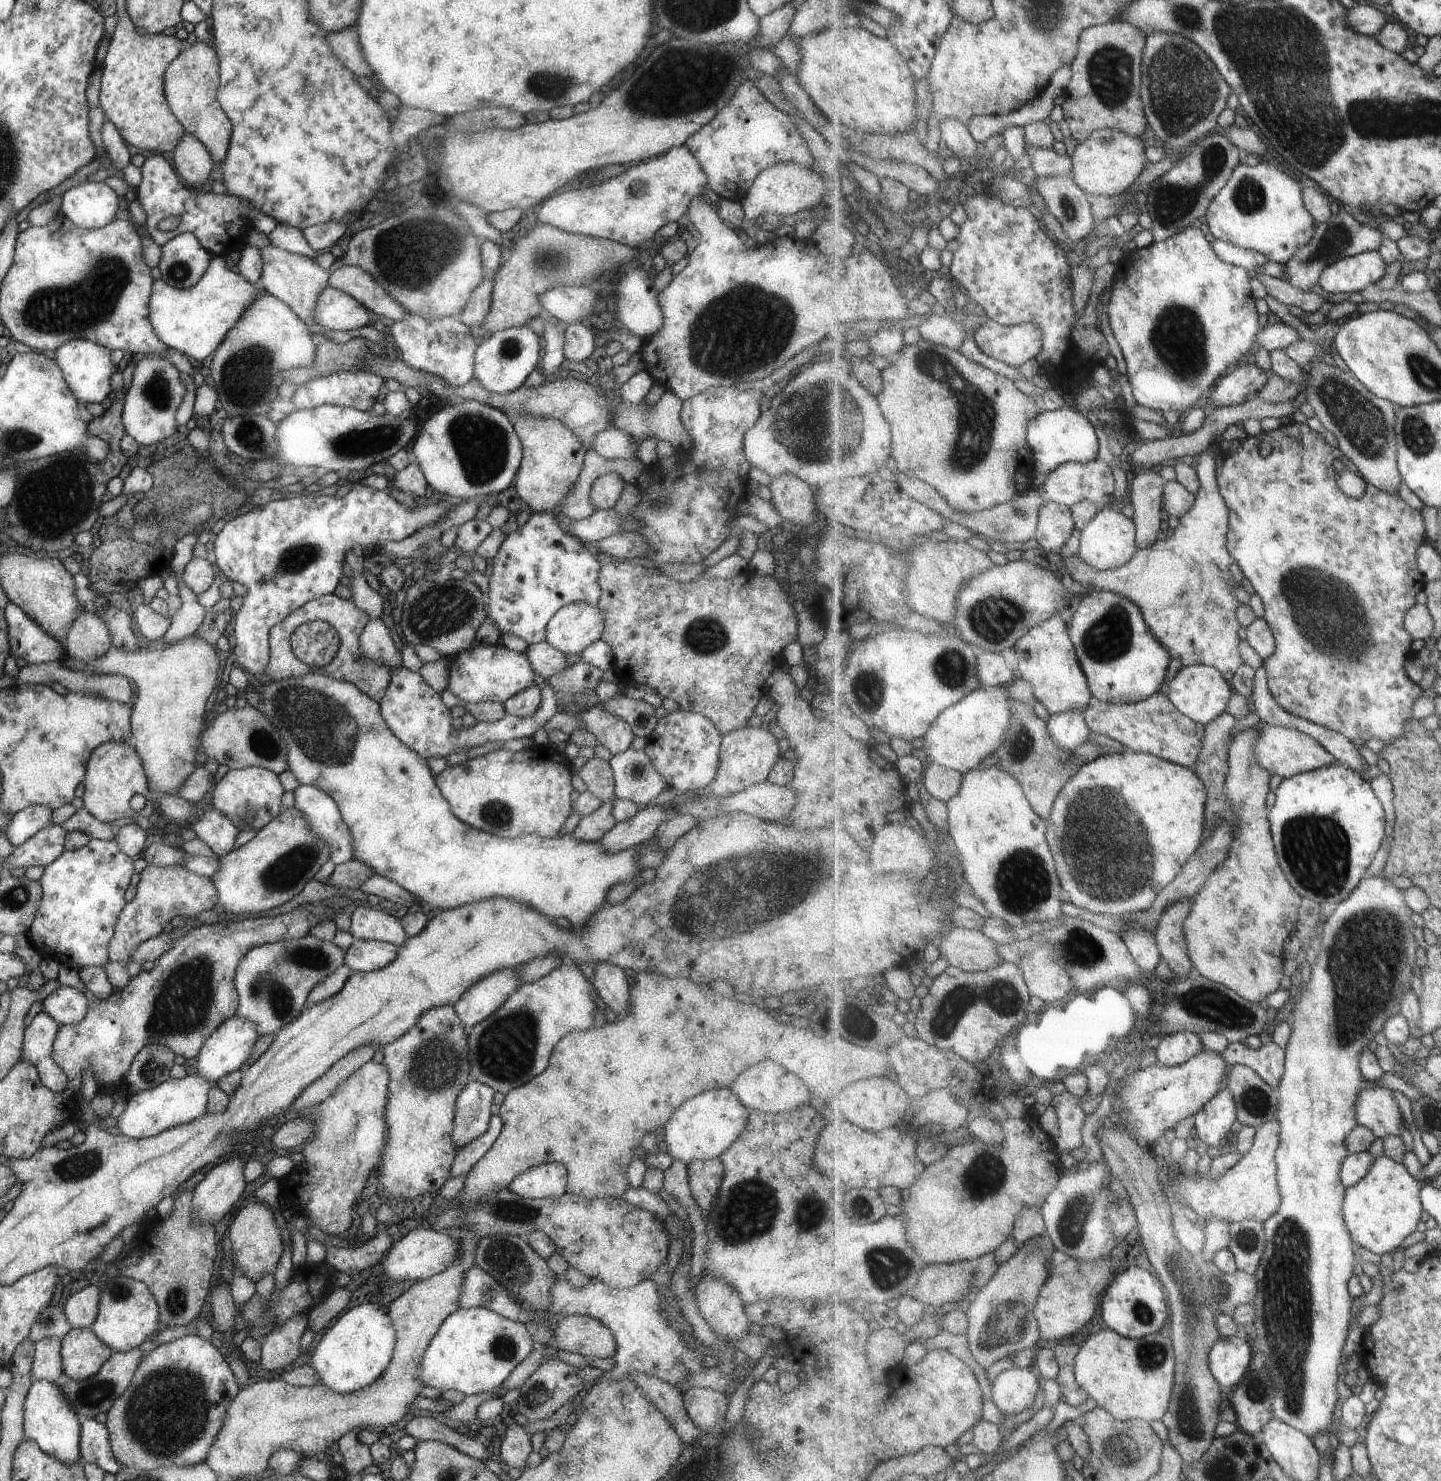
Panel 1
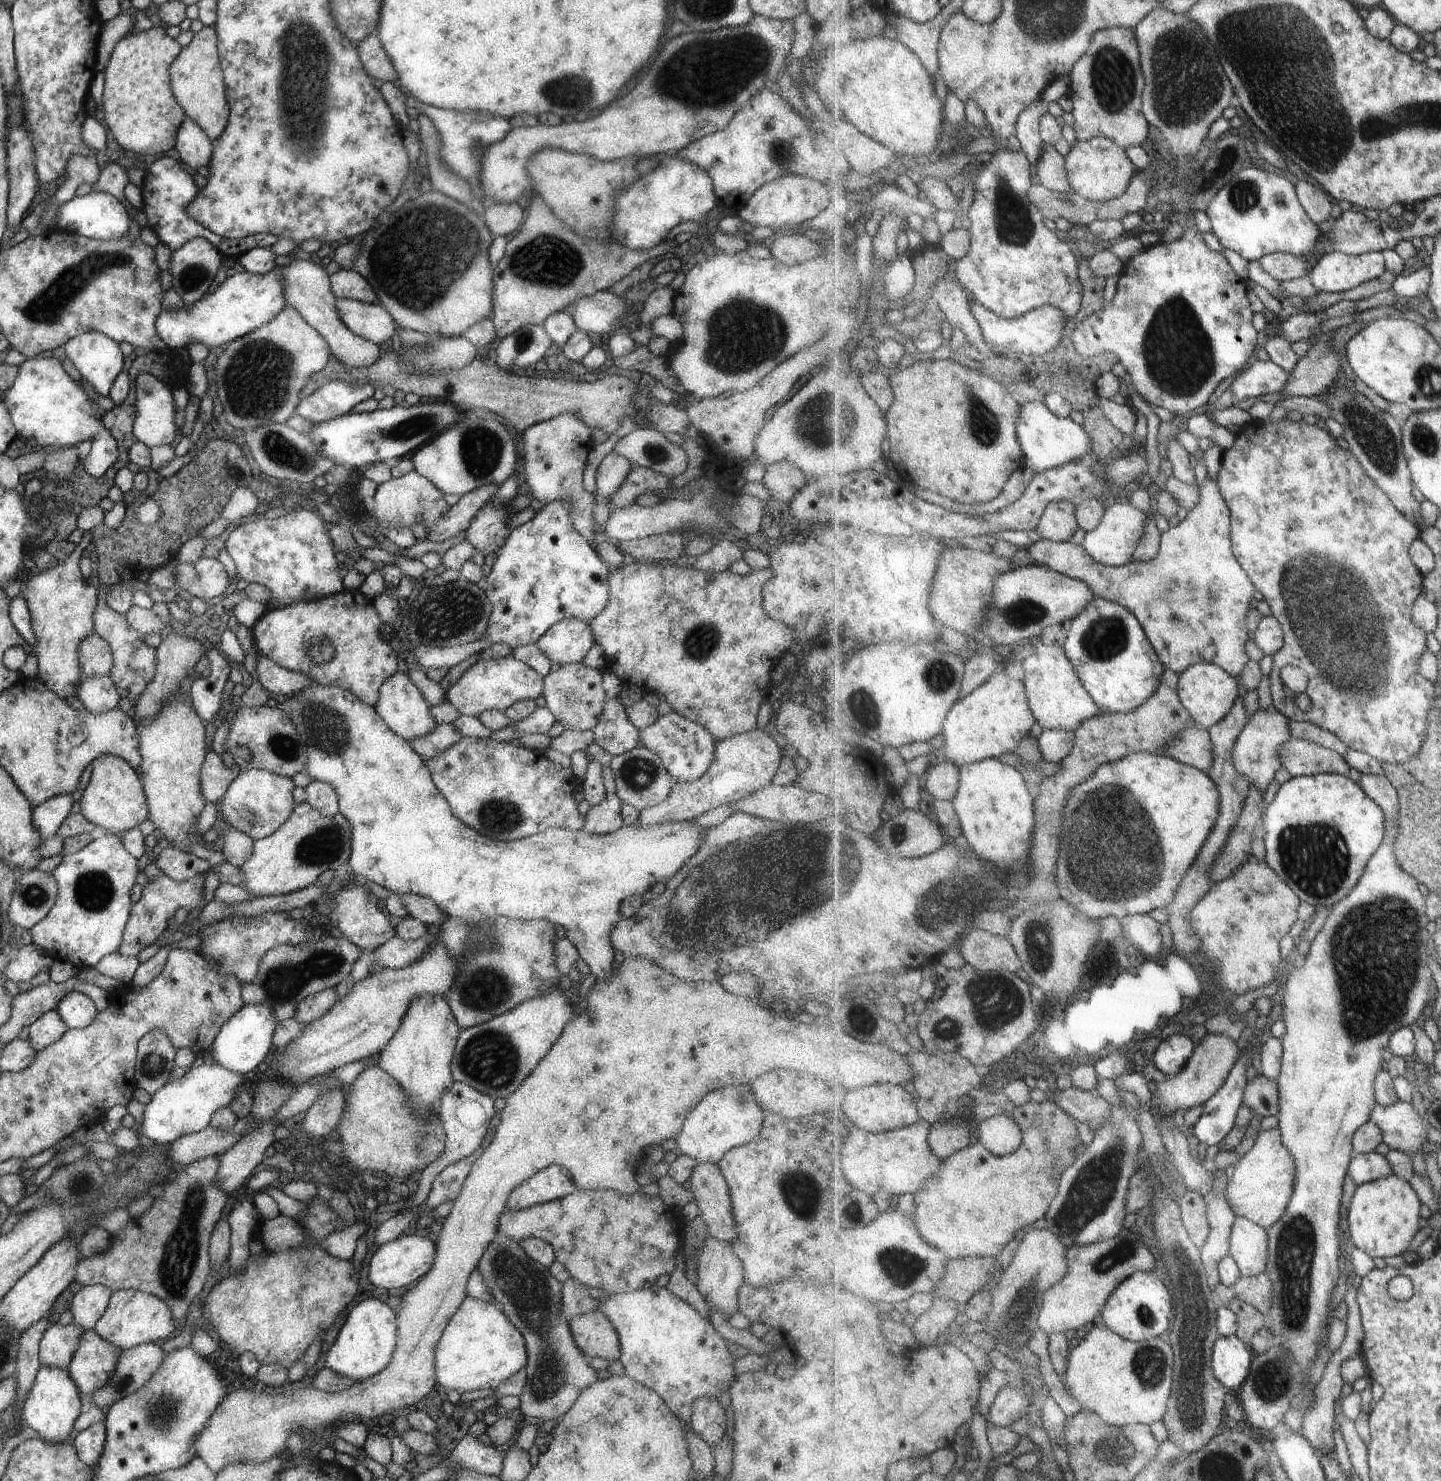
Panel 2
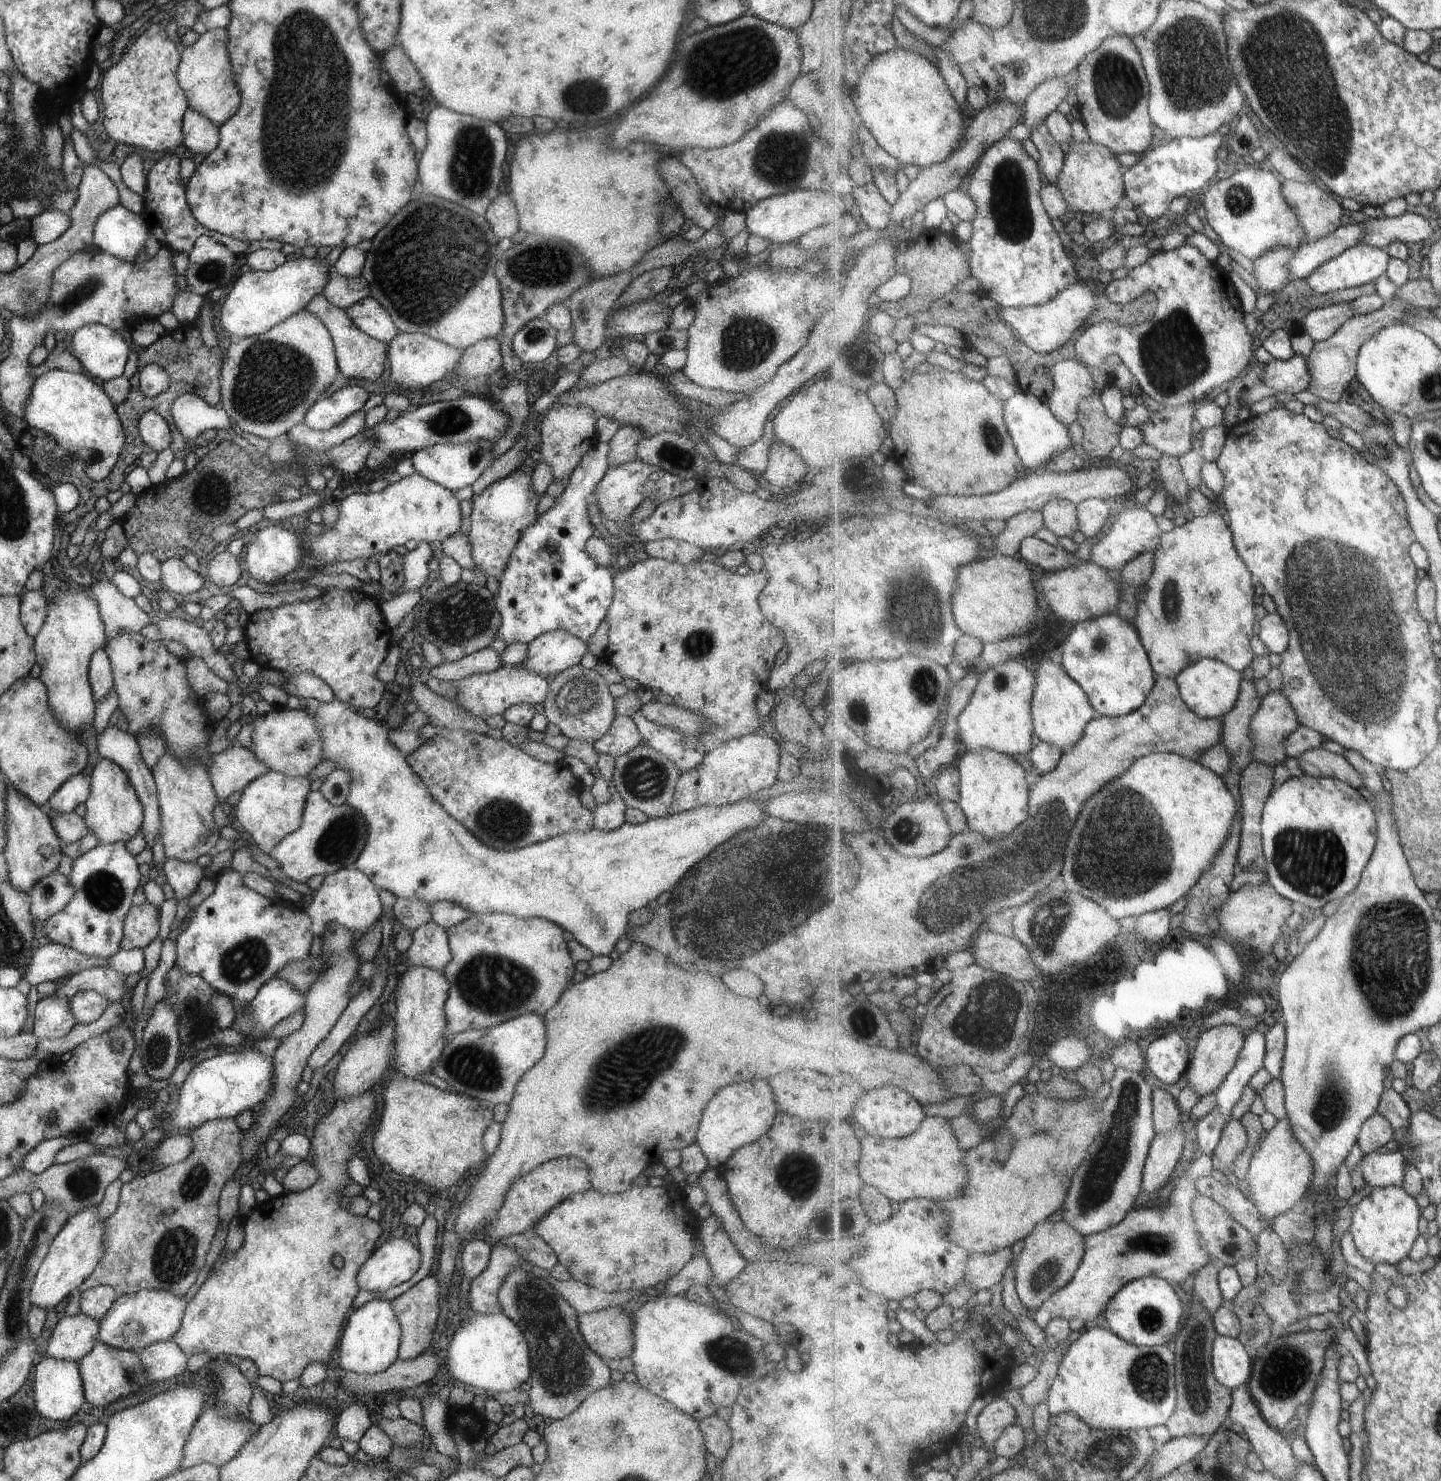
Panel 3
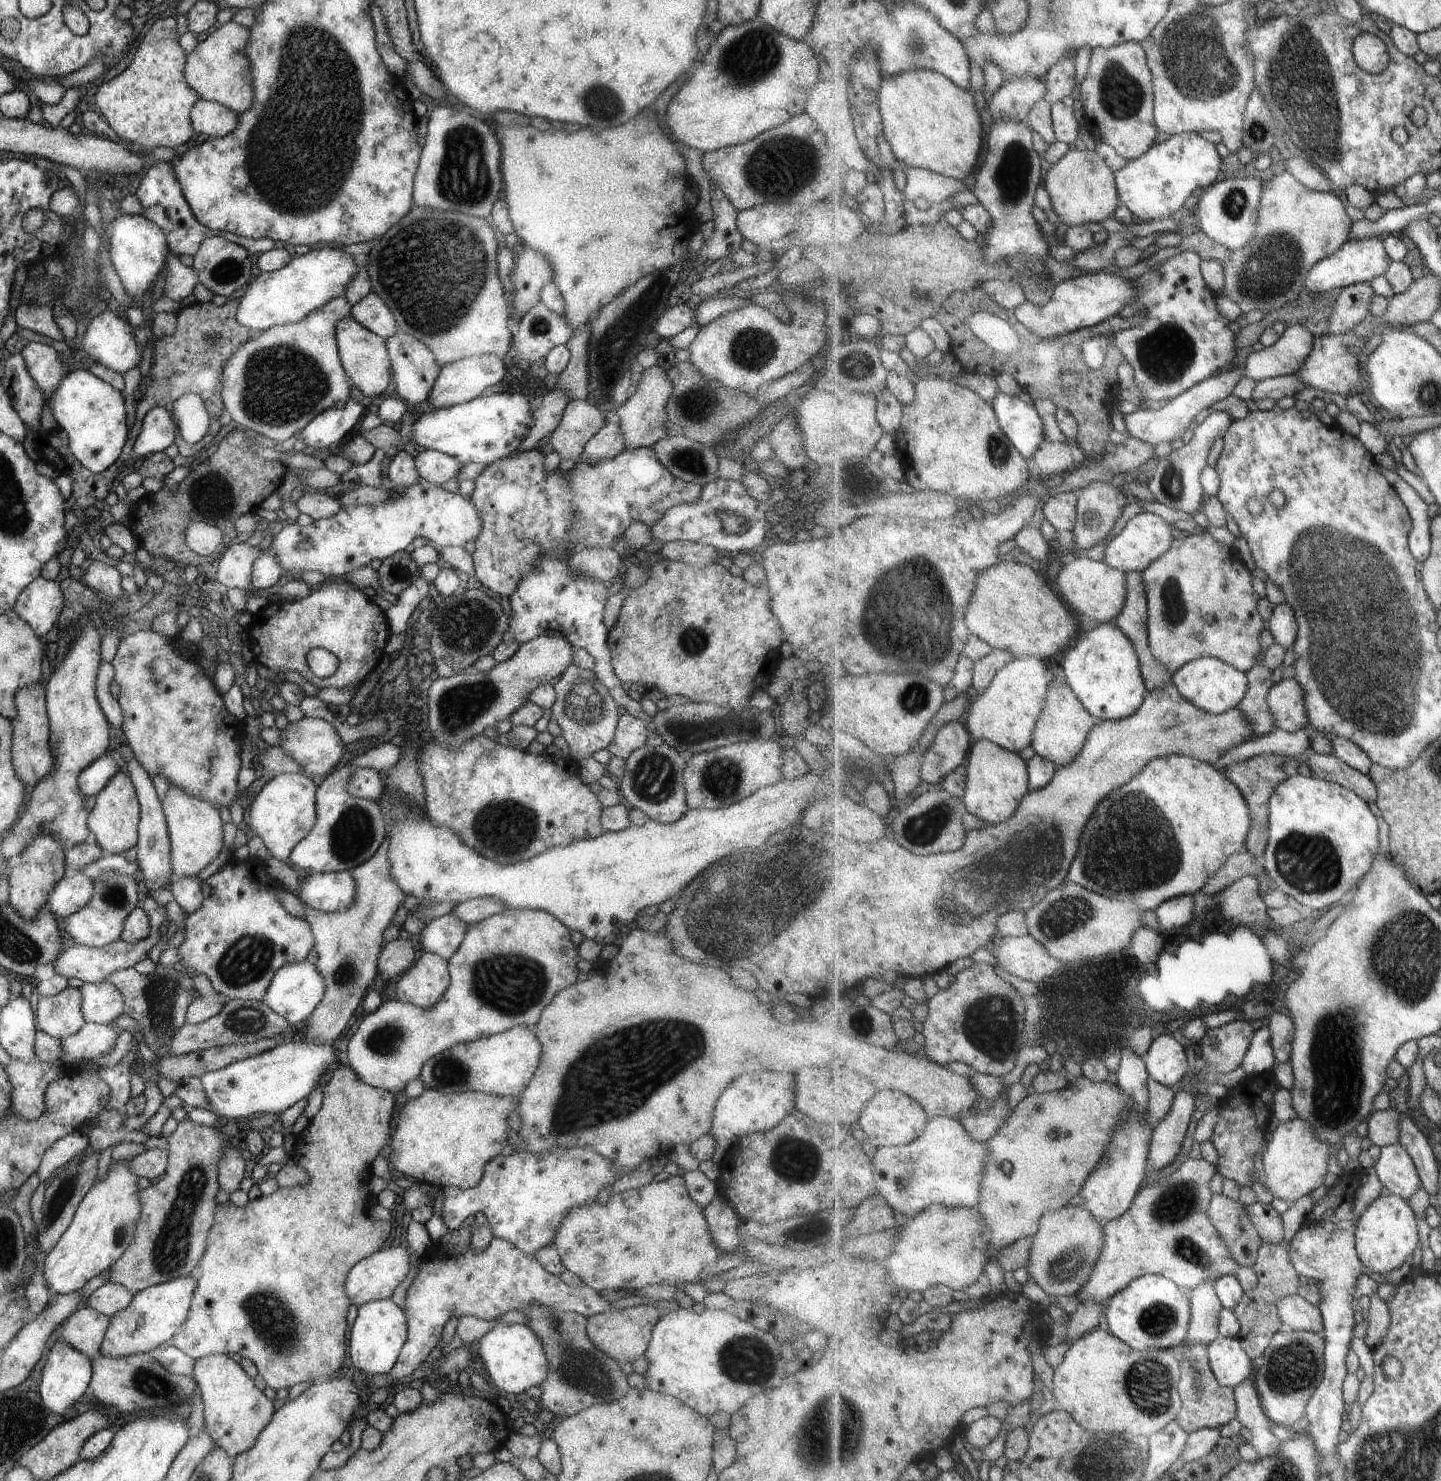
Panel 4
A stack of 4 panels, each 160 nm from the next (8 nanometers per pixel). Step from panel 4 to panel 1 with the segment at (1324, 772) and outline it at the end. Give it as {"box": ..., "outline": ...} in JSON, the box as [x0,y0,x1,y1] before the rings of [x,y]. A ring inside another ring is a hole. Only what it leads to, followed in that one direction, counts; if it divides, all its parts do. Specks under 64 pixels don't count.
{"box":[1256,723,1338,779],"outline":[[[1264,723],[1259,727],[1256,745],[1257,762],[1271,775],[1277,775],[1282,779],[1289,779],[1299,774],[1320,770],[1325,766],[1338,764],[1333,757],[1316,739],[1309,737],[1292,727],[1276,726]]]}

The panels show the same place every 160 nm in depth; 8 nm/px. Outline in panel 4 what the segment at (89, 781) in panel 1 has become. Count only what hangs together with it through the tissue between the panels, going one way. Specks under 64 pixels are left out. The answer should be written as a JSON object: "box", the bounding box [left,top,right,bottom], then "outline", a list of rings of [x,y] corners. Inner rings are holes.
{"box":[86,771,140,854],"outline":[[[118,771],[96,794],[95,804],[88,812],[86,825],[104,854],[122,854],[135,845],[140,806],[130,776]]]}

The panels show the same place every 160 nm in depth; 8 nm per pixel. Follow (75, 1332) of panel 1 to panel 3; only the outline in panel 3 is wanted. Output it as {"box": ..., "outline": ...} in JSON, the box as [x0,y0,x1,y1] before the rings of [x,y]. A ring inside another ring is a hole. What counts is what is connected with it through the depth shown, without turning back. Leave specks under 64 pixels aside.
{"box":[77,1340,155,1406],"outline":[[[99,1340],[83,1358],[77,1361],[77,1364],[84,1400],[92,1406],[107,1406],[109,1402],[115,1402],[127,1394],[145,1391],[155,1385],[153,1382],[148,1382],[136,1351],[116,1349]]]}

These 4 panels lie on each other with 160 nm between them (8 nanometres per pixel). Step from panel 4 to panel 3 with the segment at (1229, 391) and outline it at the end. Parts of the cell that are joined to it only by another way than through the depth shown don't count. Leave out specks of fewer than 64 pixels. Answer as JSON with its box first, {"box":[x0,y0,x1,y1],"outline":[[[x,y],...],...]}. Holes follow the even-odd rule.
{"box":[1139,401,1203,456],"outline":[[[1193,401],[1189,405],[1181,405],[1180,407],[1165,407],[1157,412],[1152,412],[1149,420],[1144,422],[1139,430],[1143,433],[1144,442],[1155,447],[1161,453],[1169,456],[1187,454],[1191,449],[1198,448],[1197,437],[1191,430],[1191,422],[1196,420],[1195,413],[1203,402]]]}

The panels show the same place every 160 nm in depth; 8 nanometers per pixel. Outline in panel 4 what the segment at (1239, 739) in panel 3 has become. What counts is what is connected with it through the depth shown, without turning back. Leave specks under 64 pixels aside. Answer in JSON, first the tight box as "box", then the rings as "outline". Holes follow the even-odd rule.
{"box":[1238,665,1276,737],"outline":[[[1255,665],[1247,674],[1249,690],[1238,706],[1254,728],[1254,737],[1268,735],[1276,729],[1276,718],[1268,703],[1269,691],[1276,683],[1267,665]]]}

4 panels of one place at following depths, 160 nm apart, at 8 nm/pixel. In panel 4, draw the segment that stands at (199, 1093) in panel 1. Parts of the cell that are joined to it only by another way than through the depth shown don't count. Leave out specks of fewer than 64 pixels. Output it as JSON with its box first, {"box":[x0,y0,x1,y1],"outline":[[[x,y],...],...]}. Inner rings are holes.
{"box":[199,1037,337,1125],"outline":[[[295,1037],[255,1056],[202,1074],[199,1079],[211,1111],[230,1125],[236,1125],[240,1118],[265,1112],[281,1114],[297,1100],[305,1098],[327,1066],[337,1060],[332,1045],[299,1041]]]}

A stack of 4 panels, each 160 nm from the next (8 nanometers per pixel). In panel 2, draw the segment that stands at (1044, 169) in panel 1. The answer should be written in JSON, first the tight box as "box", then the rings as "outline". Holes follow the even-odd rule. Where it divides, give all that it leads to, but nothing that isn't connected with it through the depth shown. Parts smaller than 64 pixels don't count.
{"box":[1016,97,1049,165],"outline":[[[1041,97],[1018,118],[1016,137],[1034,165],[1039,160],[1044,145],[1040,133],[1040,122],[1047,112],[1049,112],[1049,102]]]}

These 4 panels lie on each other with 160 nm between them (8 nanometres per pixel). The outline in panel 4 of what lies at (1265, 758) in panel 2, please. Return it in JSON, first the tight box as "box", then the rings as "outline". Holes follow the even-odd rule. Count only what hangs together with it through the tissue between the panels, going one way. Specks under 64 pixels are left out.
{"box":[1268,678,1310,732],"outline":[[[1295,678],[1282,679],[1269,691],[1268,703],[1276,718],[1276,728],[1297,732],[1309,726],[1310,720],[1303,687]]]}

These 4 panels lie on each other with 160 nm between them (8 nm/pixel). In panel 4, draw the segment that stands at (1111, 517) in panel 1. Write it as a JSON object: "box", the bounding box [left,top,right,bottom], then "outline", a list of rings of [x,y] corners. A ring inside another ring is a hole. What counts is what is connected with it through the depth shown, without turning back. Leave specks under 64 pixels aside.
{"box":[1103,511,1173,573],"outline":[[[1147,511],[1127,522],[1124,529],[1103,547],[1103,562],[1124,573],[1143,573],[1172,547],[1173,525],[1161,516]]]}

